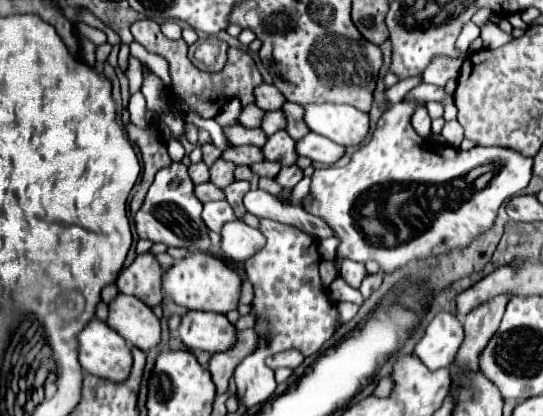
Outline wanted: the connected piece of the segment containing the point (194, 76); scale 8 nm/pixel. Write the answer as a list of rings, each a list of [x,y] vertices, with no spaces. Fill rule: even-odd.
[[[138,20],[132,24],[130,28],[132,36],[136,42],[140,42],[148,52],[154,52],[154,54],[160,54],[168,60],[170,64],[170,76],[172,76],[172,86],[174,86],[174,92],[178,92],[178,96],[182,96],[196,112],[200,112],[202,118],[214,118],[218,114],[218,110],[222,108],[224,102],[228,102],[230,98],[234,96],[240,96],[242,104],[252,104],[254,102],[254,94],[252,90],[262,82],[262,76],[254,64],[254,60],[238,50],[238,48],[230,48],[228,52],[228,64],[222,72],[216,72],[216,74],[210,74],[210,72],[202,72],[198,70],[186,56],[186,42],[180,38],[180,40],[170,40],[166,38],[162,32],[160,32],[160,26],[154,22],[154,20]]]

